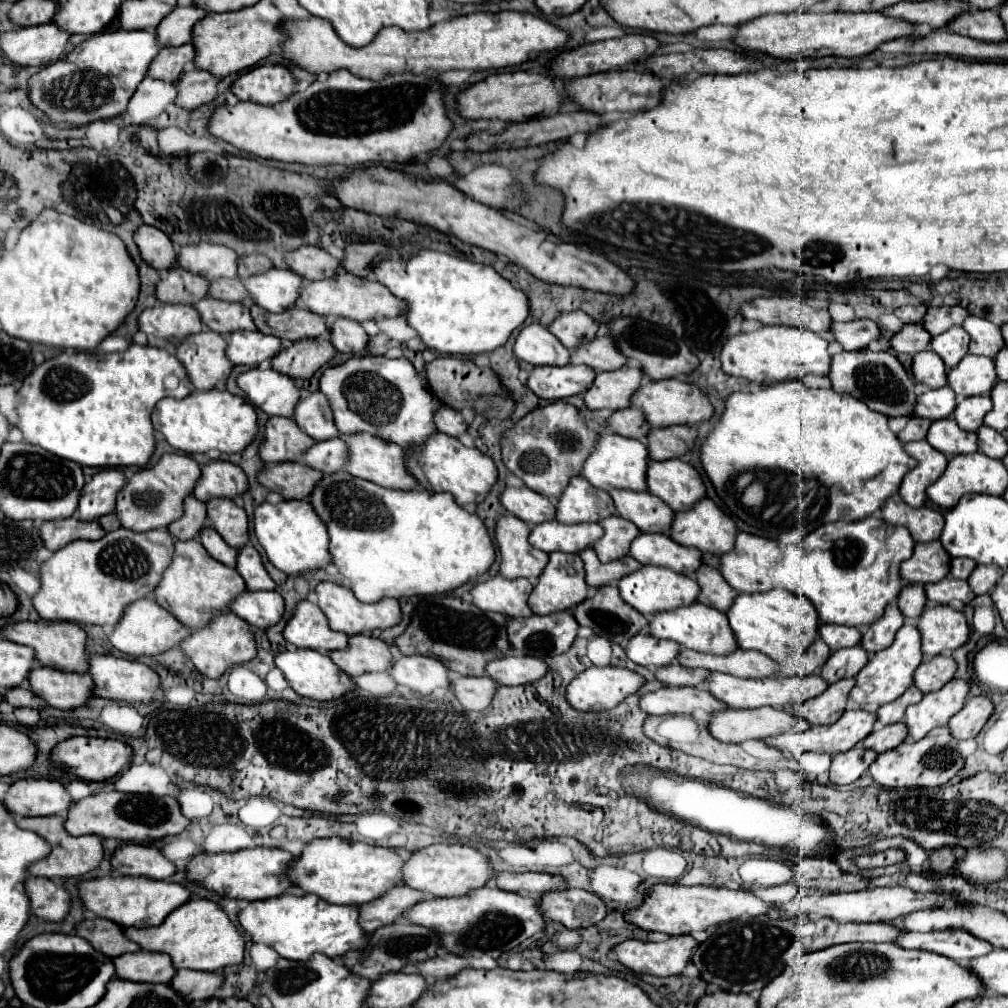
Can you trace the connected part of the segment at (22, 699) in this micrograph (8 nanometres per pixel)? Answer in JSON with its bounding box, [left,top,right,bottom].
[4,686,42,708]

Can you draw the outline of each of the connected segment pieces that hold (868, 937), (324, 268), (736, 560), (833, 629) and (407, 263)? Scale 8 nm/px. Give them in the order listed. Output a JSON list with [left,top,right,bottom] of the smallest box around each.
[[692,918,902,992],[284,246,340,280],[720,532,780,592],[818,626,860,652],[372,250,528,354]]

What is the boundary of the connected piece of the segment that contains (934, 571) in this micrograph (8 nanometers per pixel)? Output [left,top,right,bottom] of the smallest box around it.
[900,540,950,582]

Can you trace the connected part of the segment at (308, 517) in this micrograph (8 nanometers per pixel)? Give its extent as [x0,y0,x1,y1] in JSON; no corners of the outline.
[254,500,330,574]

